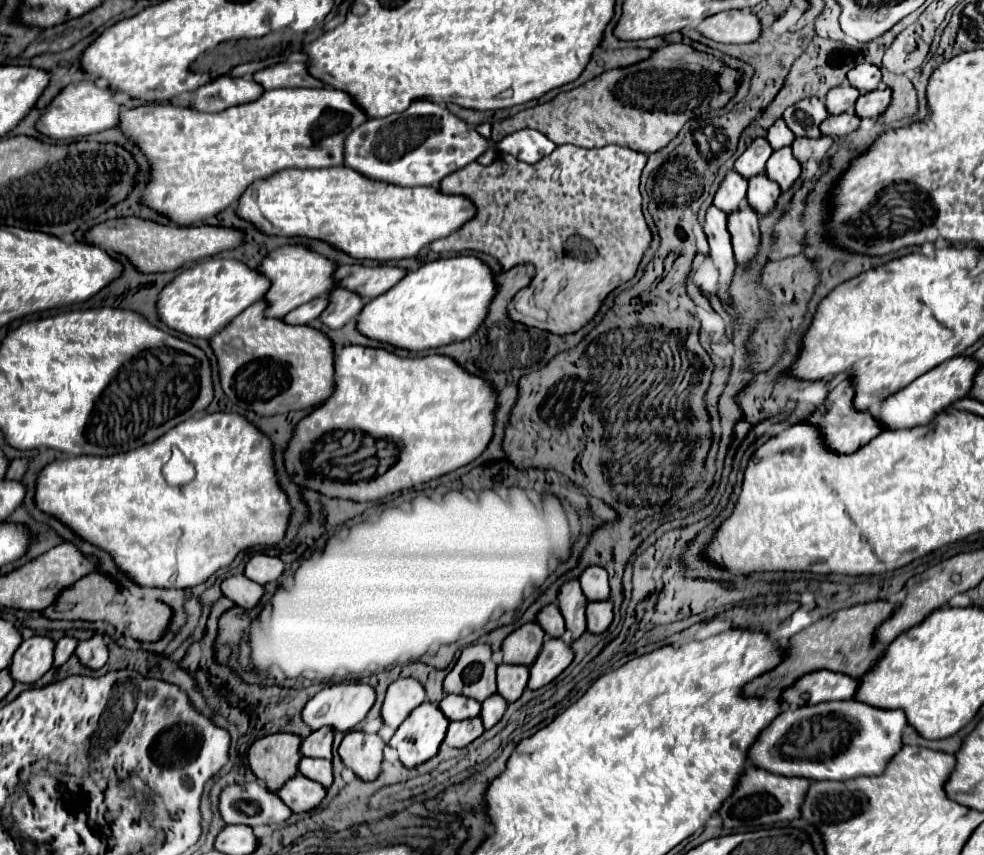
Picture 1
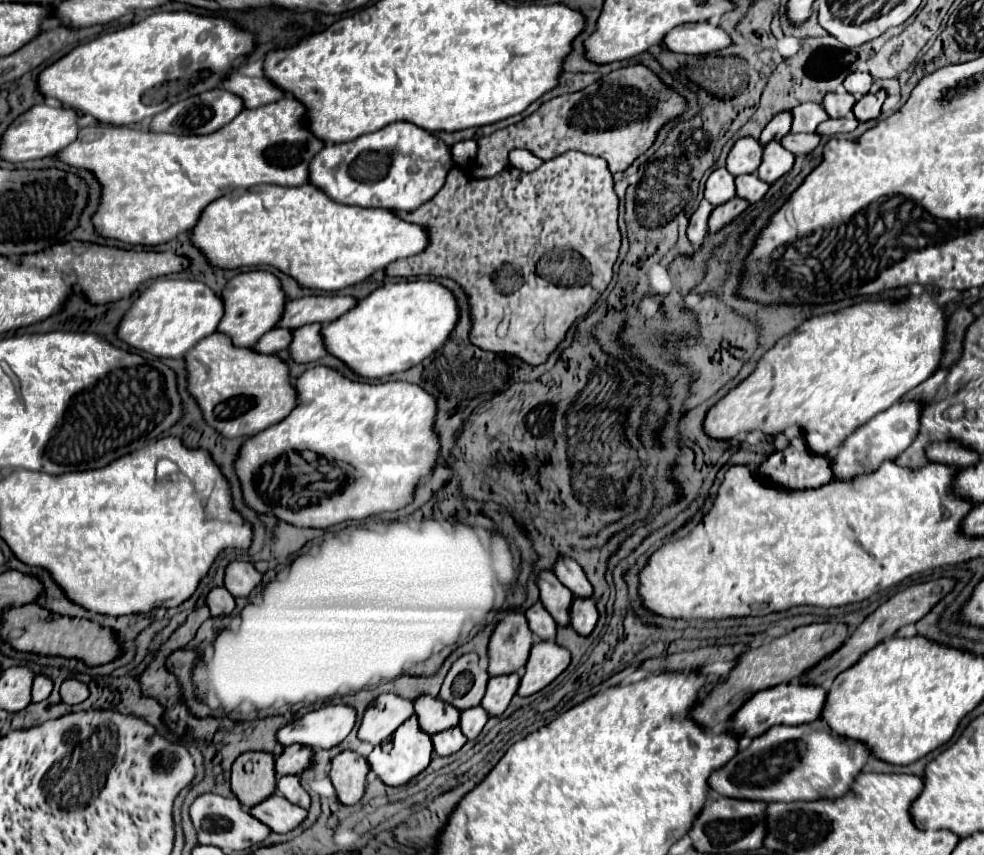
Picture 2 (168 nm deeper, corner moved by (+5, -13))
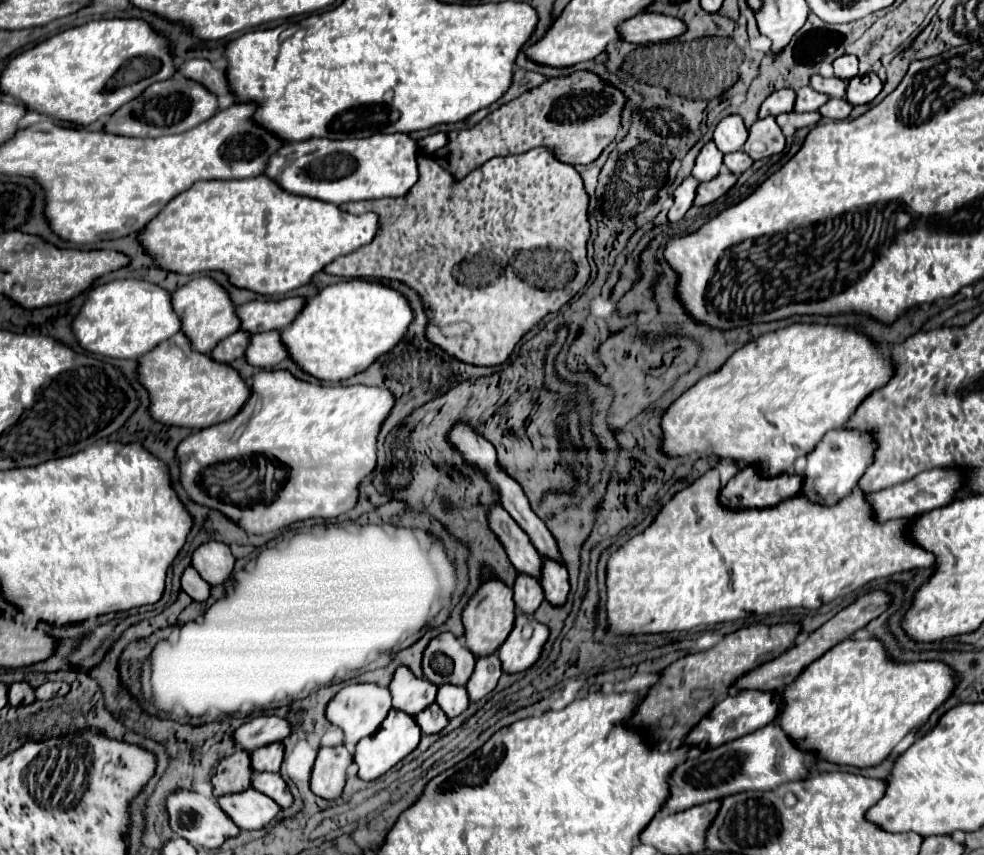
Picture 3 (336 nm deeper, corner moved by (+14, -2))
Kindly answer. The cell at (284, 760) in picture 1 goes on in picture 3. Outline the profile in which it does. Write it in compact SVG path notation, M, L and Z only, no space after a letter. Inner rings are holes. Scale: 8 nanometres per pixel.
M236 750L232 756L218 762L212 774L212 794L224 796L250 788L250 754Z

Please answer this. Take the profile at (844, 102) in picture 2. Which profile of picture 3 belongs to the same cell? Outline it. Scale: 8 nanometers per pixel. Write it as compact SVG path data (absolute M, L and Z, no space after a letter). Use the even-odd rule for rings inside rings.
M814 74L810 78L810 86L814 90L818 90L818 92L828 94L828 96L836 96L836 98L844 98L846 96L846 82L842 78L836 78L836 76L824 78L824 76Z

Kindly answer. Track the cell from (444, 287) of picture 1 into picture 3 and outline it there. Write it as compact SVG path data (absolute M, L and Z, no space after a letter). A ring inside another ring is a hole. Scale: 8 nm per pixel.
M348 280L326 286L316 296L308 298L302 312L298 312L292 324L280 332L280 338L286 352L290 354L290 360L294 360L302 372L322 382L340 382L366 370L378 356L382 356L382 352L394 348L394 344L402 340L402 332L406 332L406 324L410 324L410 320L412 310L408 306L408 300L400 292L378 282Z

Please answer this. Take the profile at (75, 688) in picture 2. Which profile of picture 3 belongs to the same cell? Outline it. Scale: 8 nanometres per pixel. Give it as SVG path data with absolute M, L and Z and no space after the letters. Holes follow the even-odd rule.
M46 682L34 690L36 700L50 700L56 696L66 696L70 686L66 682Z

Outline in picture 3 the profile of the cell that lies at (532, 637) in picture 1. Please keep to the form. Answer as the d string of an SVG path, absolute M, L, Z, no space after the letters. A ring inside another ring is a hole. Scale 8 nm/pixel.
M482 566L482 584L480 588L470 596L462 610L462 624L464 624L464 640L472 654L494 654L498 652L498 644L506 640L510 634L510 628L514 626L514 600L512 600L512 588L508 588L500 578L496 578L490 570L490 566Z

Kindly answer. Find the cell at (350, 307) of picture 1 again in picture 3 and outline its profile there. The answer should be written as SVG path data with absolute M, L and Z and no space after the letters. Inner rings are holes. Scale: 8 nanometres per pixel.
M264 332L264 334L252 336L244 356L248 364L264 370L270 370L272 366L288 358L286 348L280 342L280 332Z

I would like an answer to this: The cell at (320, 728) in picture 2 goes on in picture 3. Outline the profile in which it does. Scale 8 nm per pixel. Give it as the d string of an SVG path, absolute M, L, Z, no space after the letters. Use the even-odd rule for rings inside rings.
M258 716L246 724L242 724L234 734L234 744L238 744L242 750L252 752L260 746L282 742L286 736L290 736L292 726L288 720L280 716Z

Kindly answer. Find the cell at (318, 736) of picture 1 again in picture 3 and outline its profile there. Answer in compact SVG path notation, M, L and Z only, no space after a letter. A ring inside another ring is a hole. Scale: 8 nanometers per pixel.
M282 742L262 746L250 754L250 766L256 772L278 772L284 758Z

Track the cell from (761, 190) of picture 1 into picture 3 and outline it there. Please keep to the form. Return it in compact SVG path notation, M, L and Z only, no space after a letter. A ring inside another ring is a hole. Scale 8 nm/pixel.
M732 152L732 154L724 156L724 164L730 172L742 174L744 170L748 170L752 166L752 158L746 152Z

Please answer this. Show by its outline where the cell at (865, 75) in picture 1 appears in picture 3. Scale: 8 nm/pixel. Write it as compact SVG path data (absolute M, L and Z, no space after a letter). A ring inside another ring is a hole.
M844 54L844 56L836 58L832 62L832 66L834 66L834 76L838 76L842 80L850 80L858 74L858 58L850 56L850 54Z

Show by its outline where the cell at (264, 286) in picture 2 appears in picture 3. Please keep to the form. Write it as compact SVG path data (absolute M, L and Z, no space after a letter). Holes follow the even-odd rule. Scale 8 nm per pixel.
M196 278L172 292L172 308L180 318L180 332L190 340L192 348L202 354L208 354L222 338L240 330L228 294L210 278Z

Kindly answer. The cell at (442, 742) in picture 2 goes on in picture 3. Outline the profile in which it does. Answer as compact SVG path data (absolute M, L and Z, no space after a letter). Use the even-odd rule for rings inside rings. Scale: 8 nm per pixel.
M430 704L426 710L418 712L418 716L414 718L422 728L422 734L436 734L448 724L448 716L442 712L442 708L438 708L438 704Z

